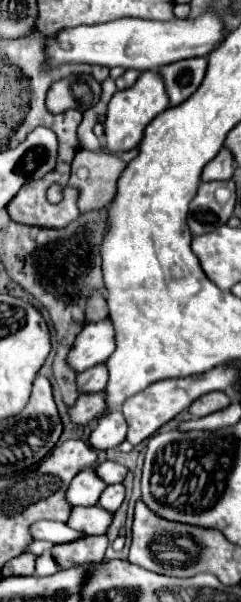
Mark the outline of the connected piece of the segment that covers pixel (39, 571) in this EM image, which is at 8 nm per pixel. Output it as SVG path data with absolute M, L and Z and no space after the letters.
M46 551L42 557L36 559L36 575L52 575L56 571L60 571L60 569L56 567L50 551Z

